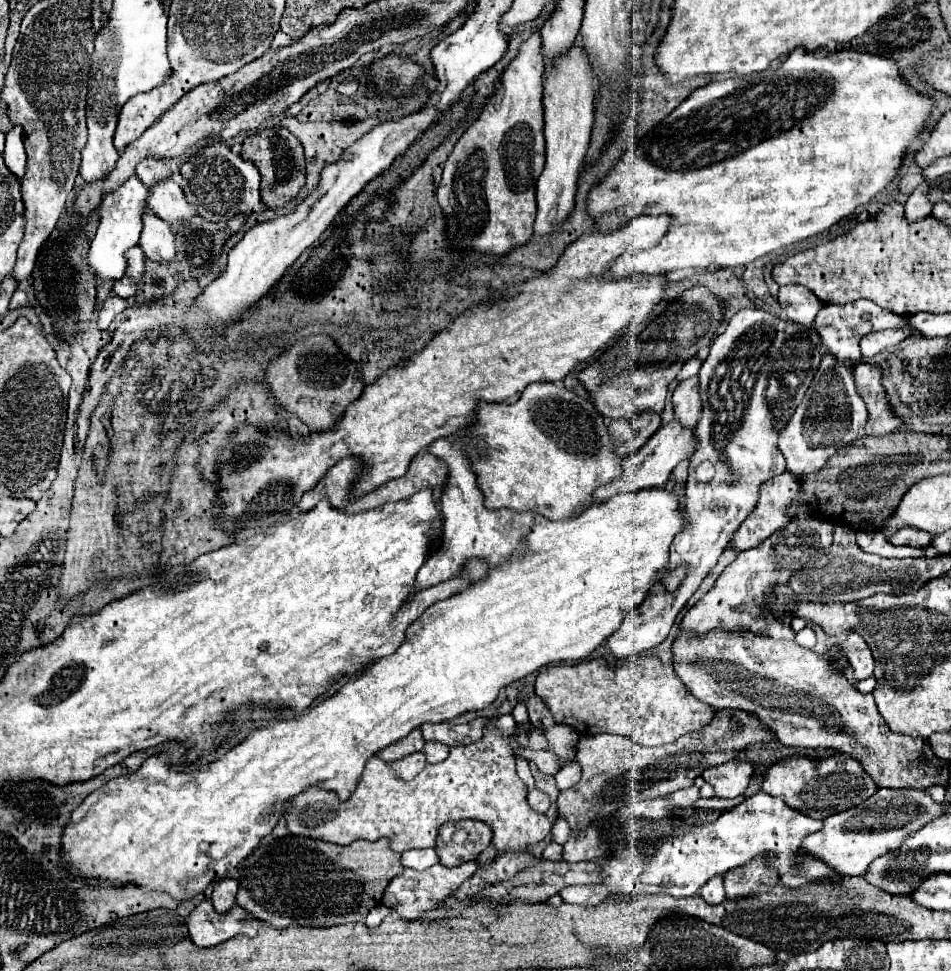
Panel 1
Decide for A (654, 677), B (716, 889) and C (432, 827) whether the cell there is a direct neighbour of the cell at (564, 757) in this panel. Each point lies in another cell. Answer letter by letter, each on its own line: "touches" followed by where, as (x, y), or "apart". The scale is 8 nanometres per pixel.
A: touches (569, 726)
B: apart
C: touches (545, 739)

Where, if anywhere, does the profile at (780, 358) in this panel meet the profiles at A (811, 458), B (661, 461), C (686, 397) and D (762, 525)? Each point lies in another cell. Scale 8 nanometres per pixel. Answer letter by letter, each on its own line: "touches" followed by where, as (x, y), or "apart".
A: touches (793, 414)
B: touches (696, 443)
C: touches (701, 402)
D: touches (757, 500)

